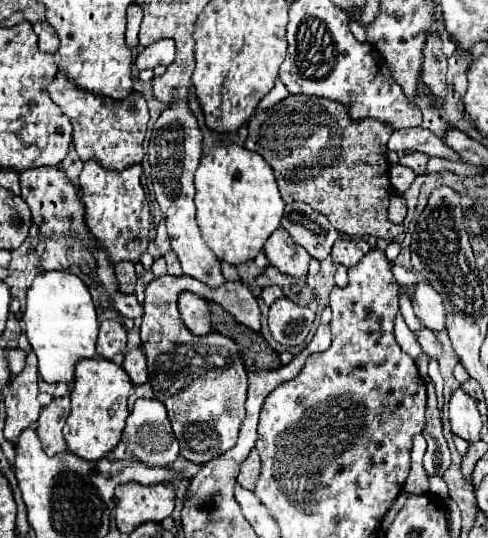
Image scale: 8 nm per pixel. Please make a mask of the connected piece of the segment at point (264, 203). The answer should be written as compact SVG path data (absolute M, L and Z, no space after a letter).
M218 146L202 154L194 182L196 220L204 242L218 260L232 266L252 260L264 248L268 236L280 226L284 214L284 200L270 164L266 164L258 152L250 152L244 146Z

